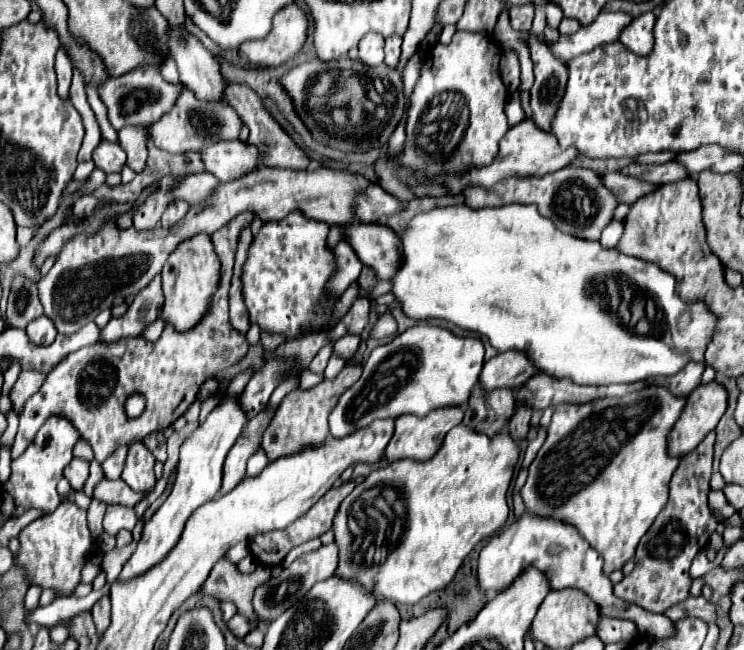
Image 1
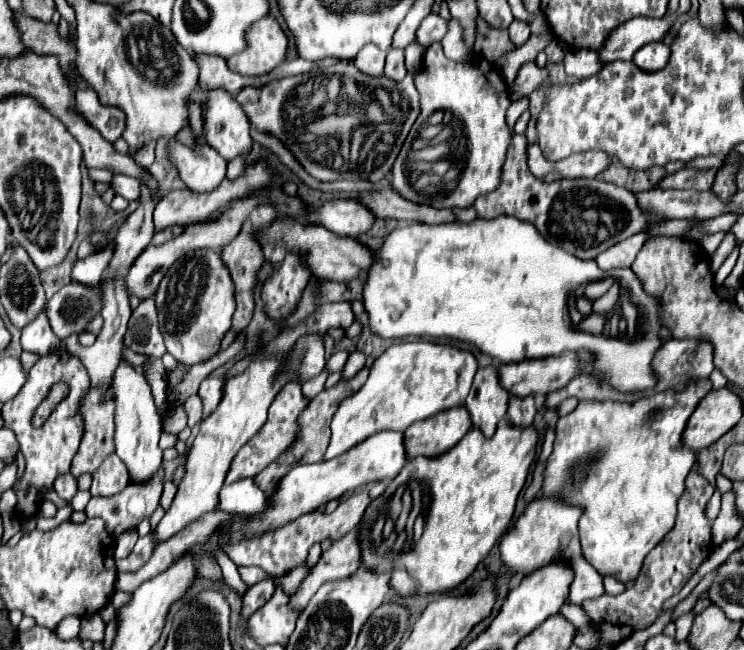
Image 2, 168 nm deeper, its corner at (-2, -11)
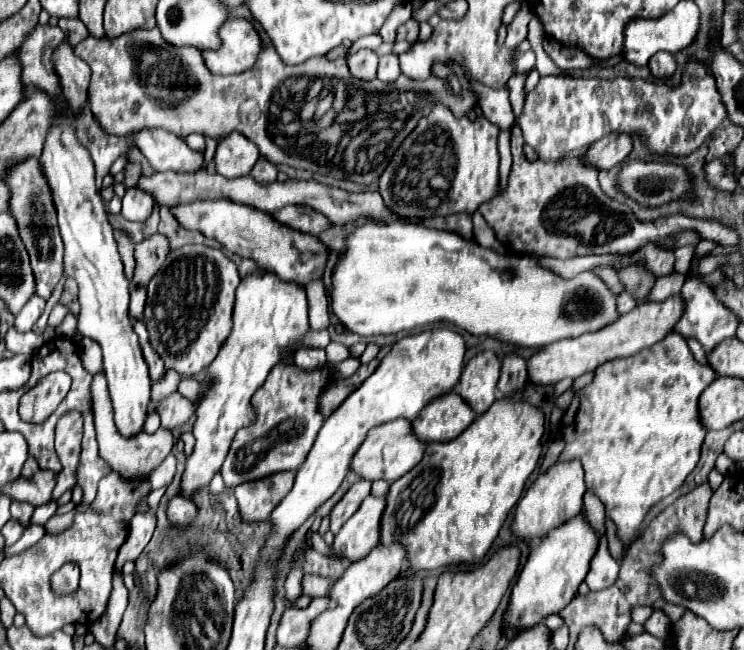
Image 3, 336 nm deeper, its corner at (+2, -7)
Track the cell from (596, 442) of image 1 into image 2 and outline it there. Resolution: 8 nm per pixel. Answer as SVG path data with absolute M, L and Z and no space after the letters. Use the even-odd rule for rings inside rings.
M704 378L690 380L682 392L664 390L648 398L638 398L636 402L580 400L574 412L558 420L554 452L544 470L542 494L562 494L568 504L584 508L580 518L582 554L600 574L610 574L620 582L634 580L646 554L674 526L676 504L684 492L684 480L696 464L696 454L682 446L682 432L698 402L710 390L712 382Z

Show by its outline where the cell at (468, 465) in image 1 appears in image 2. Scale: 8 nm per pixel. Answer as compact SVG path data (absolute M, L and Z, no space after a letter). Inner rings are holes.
M506 418L490 440L472 428L452 450L434 458L408 460L386 492L370 502L360 522L366 568L392 574L392 588L400 596L456 588L508 530L518 494L536 456L536 444L534 426L516 428Z

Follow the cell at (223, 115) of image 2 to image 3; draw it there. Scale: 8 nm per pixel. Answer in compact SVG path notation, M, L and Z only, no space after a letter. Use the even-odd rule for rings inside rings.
M230 132L218 140L214 164L222 176L238 178L246 176L252 170L252 164L258 160L258 156L260 152L254 142L244 138L240 132Z

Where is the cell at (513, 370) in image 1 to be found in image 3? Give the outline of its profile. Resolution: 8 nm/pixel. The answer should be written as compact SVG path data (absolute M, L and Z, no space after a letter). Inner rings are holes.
M670 296L664 302L652 302L652 304L640 304L632 312L622 314L614 324L608 328L602 328L594 334L584 334L578 338L566 338L552 342L538 350L532 358L526 360L528 366L528 378L534 384L556 384L564 378L578 378L586 372L594 372L600 364L614 360L614 358L628 358L636 352L650 348L652 344L660 342L668 332L672 332L676 320L684 314L684 298L682 296Z

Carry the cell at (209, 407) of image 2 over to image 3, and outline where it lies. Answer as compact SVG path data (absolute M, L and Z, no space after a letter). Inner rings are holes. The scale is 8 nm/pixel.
M184 378L184 380L180 382L180 386L178 386L178 392L180 392L182 396L194 400L194 396L200 394L200 382L194 380L194 378Z

